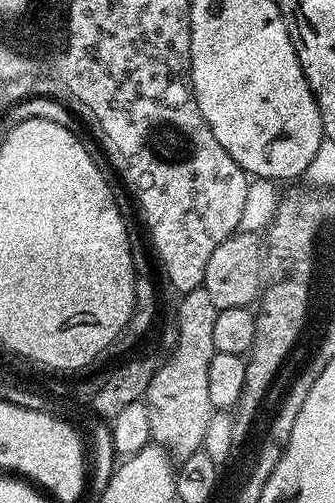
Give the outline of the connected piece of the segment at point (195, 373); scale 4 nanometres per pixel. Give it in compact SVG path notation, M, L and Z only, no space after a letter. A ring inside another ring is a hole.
M202 287L184 294L177 309L177 346L166 365L156 366L144 400L149 407L151 438L164 445L174 458L184 459L198 452L215 408L208 390L208 372L215 352L215 319L219 310Z

